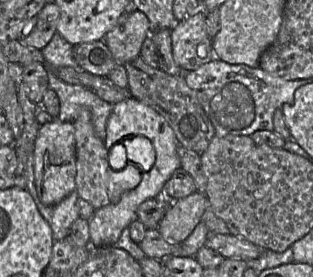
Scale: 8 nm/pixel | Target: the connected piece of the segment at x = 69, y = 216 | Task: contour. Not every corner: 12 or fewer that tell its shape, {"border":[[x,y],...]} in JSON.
{"border":[[76,191],[56,205],[33,197],[55,241],[69,235],[80,218]]}

